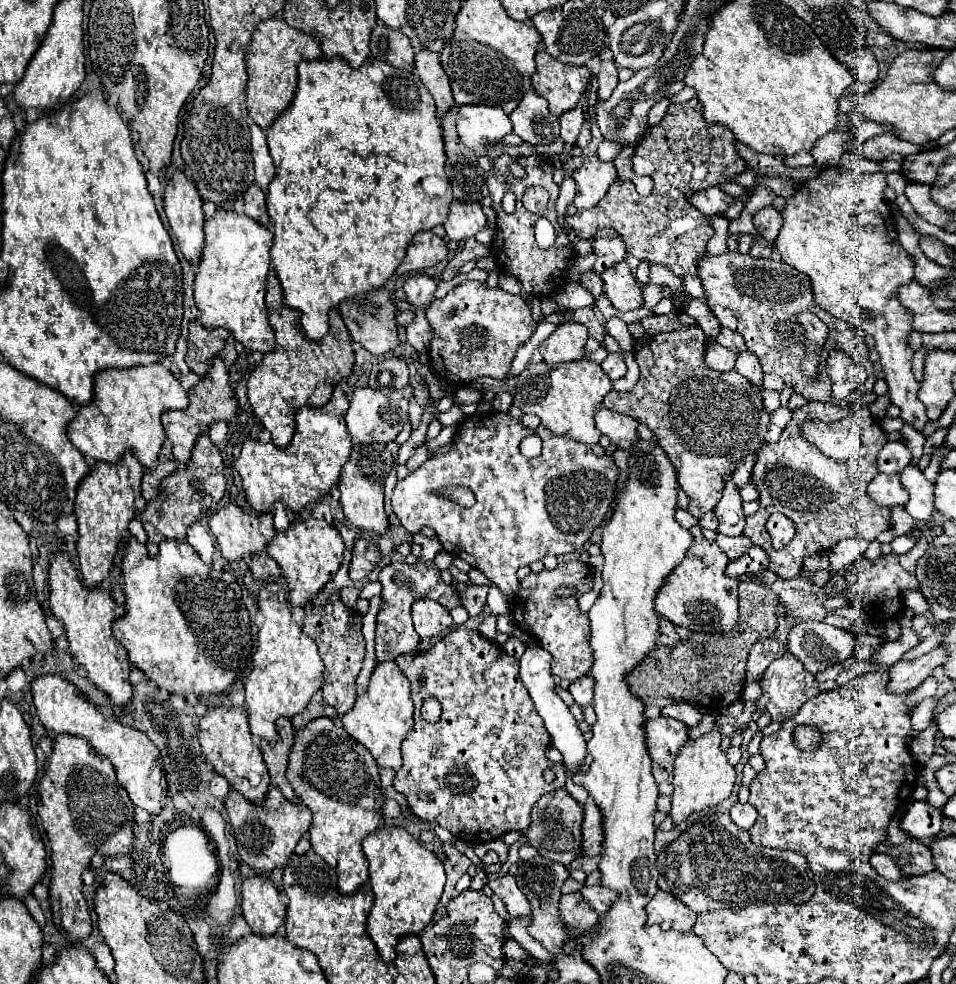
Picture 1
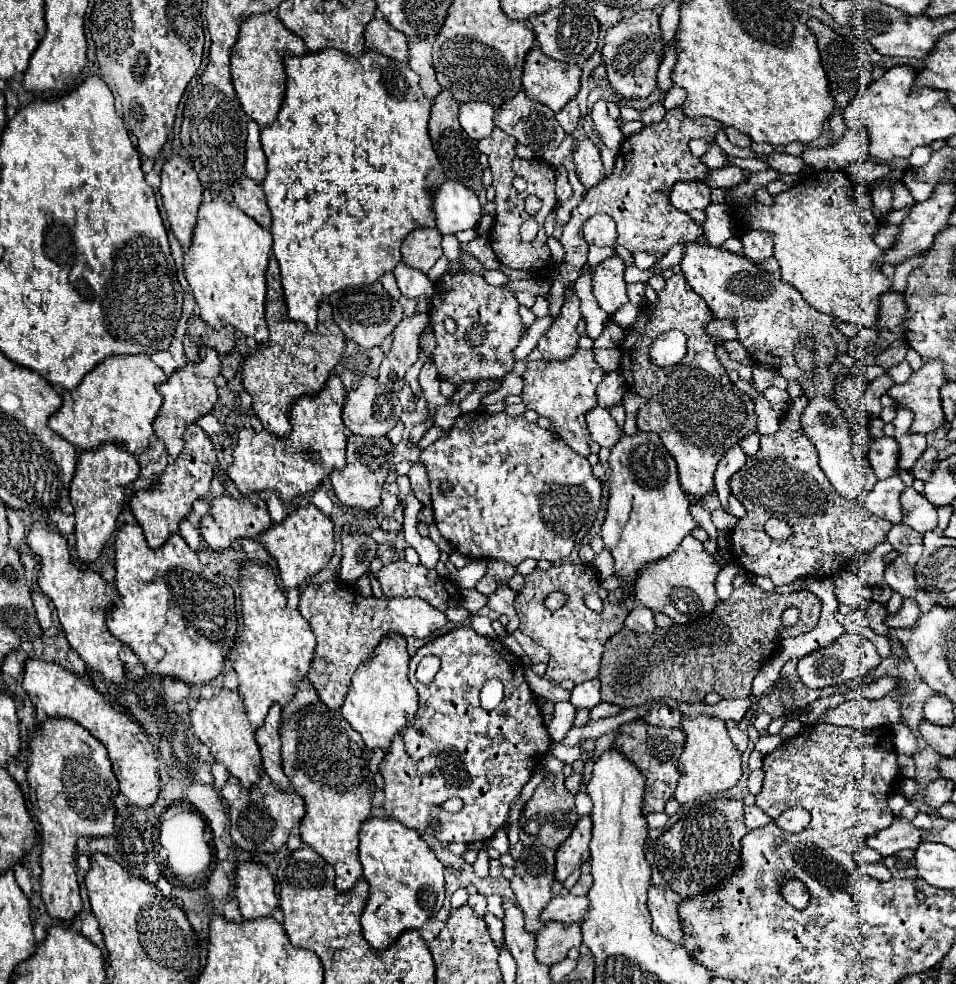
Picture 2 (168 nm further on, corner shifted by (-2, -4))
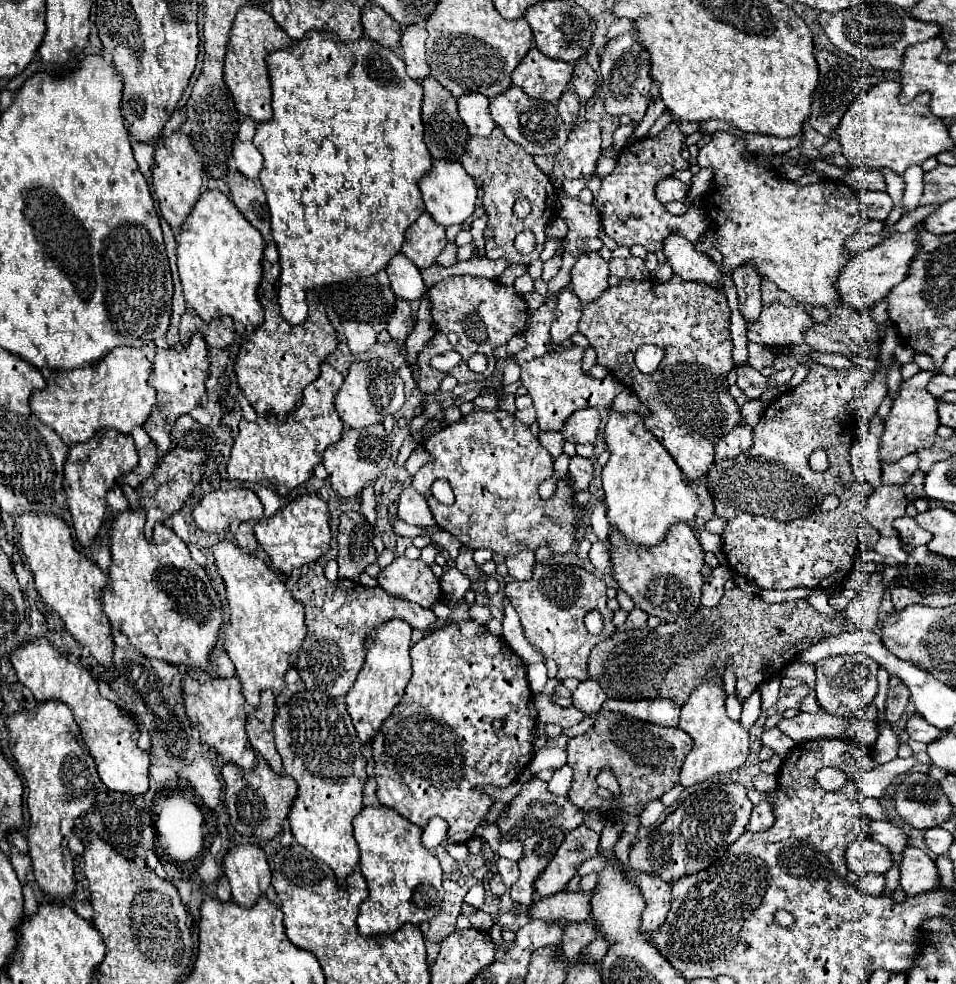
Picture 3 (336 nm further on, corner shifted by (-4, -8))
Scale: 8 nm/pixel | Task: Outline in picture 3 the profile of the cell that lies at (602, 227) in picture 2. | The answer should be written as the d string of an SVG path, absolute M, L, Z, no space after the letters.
M562 197L562 205L558 199L558 215L562 211L564 221L568 223L568 235L566 235L566 251L562 257L562 267L554 279L548 283L546 299L556 295L562 287L568 285L570 269L578 257L578 253L590 253L598 251L602 247L602 241L598 239L598 227L600 219L596 215L594 205L584 205L578 197Z

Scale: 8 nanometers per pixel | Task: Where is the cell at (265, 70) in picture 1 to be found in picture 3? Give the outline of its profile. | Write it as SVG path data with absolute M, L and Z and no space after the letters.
M244 5L238 9L234 25L230 29L230 39L226 45L226 57L224 57L224 81L234 97L236 109L252 117L256 123L268 121L272 117L272 89L270 89L270 79L268 79L268 67L264 63L264 57L270 51L276 51L280 47L292 45L292 39L286 35L282 27L274 21L274 17L254 5Z

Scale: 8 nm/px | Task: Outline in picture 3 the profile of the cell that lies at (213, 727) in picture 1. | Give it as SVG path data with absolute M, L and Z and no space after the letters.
M236 675L232 677L208 677L196 695L186 695L182 691L186 715L192 721L192 725L200 733L200 741L206 743L208 747L214 747L226 763L234 763L242 767L244 771L254 769L256 765L256 755L252 745L248 743L246 737L246 701L242 697L240 681Z

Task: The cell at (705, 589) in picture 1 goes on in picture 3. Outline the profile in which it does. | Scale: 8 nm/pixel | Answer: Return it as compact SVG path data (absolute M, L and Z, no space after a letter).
M680 521L670 525L664 541L654 547L634 545L616 527L612 527L608 541L612 577L618 587L632 597L638 609L648 615L656 615L662 621L676 621L678 617L690 617L700 607L700 591L704 581L700 571L704 567L704 551L688 523Z

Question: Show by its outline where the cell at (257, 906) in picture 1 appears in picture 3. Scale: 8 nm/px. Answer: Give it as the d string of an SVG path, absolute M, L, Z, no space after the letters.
M258 845L230 847L222 857L222 871L230 881L232 899L242 907L250 907L270 885L270 867Z

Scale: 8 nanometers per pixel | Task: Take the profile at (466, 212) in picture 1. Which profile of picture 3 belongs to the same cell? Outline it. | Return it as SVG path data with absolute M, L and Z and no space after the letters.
M434 161L432 171L422 177L418 181L426 211L432 215L432 219L444 227L454 225L454 223L462 223L466 217L470 217L474 213L474 203L476 203L476 185L474 179L464 171L464 167L460 163L452 163L452 161Z

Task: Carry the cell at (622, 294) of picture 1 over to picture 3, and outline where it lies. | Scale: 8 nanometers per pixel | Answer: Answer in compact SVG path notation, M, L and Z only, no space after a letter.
M584 253L570 269L570 277L574 281L574 293L578 299L582 303L590 303L608 287L608 263L598 253Z

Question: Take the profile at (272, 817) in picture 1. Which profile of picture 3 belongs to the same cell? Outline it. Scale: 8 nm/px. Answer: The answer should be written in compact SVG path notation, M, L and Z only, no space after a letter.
M258 753L258 765L252 771L244 771L234 763L226 763L222 767L224 777L224 803L230 813L230 821L234 829L252 839L274 839L280 829L282 821L288 817L292 799L296 797L296 783L288 775L278 775L270 769L268 761Z

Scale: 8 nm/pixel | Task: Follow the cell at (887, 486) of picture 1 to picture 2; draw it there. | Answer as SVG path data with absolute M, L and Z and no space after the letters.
M898 475L882 479L866 495L864 505L872 515L878 515L892 523L900 523L902 521L902 505L900 505L902 489L904 489L904 483Z

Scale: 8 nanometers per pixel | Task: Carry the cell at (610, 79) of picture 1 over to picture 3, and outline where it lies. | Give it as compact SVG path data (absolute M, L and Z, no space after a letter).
M578 61L578 63L574 65L572 87L574 87L576 95L578 95L580 99L584 99L584 101L594 95L594 91L596 91L596 73L594 73L594 69L592 69L588 63Z

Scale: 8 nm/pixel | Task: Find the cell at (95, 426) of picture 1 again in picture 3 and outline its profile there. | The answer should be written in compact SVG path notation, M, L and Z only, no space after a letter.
M122 345L112 349L96 365L72 371L50 371L46 375L46 387L32 393L30 407L44 425L52 427L70 445L88 441L102 427L112 427L128 435L136 425L144 425L156 407L156 391L148 385L150 373L152 363L144 351Z

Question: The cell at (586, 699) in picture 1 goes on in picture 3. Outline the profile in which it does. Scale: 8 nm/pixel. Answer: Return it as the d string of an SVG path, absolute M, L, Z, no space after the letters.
M596 679L580 681L580 685L572 691L572 703L584 715L594 715L604 701L606 701L606 693L602 691Z

